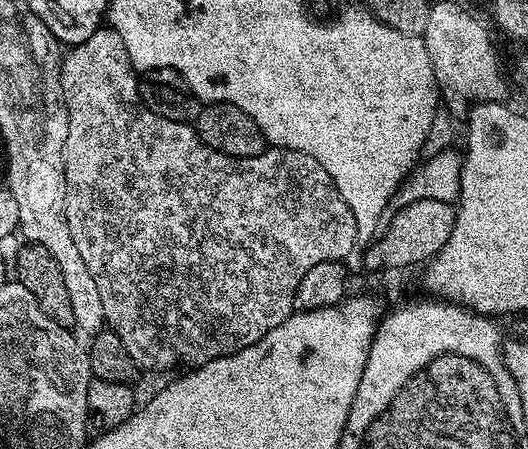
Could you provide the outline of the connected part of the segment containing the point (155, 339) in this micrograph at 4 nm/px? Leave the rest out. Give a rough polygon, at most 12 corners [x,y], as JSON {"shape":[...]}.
{"shape":[[62,55],[65,220],[140,371],[293,313],[357,220],[305,152]]}

